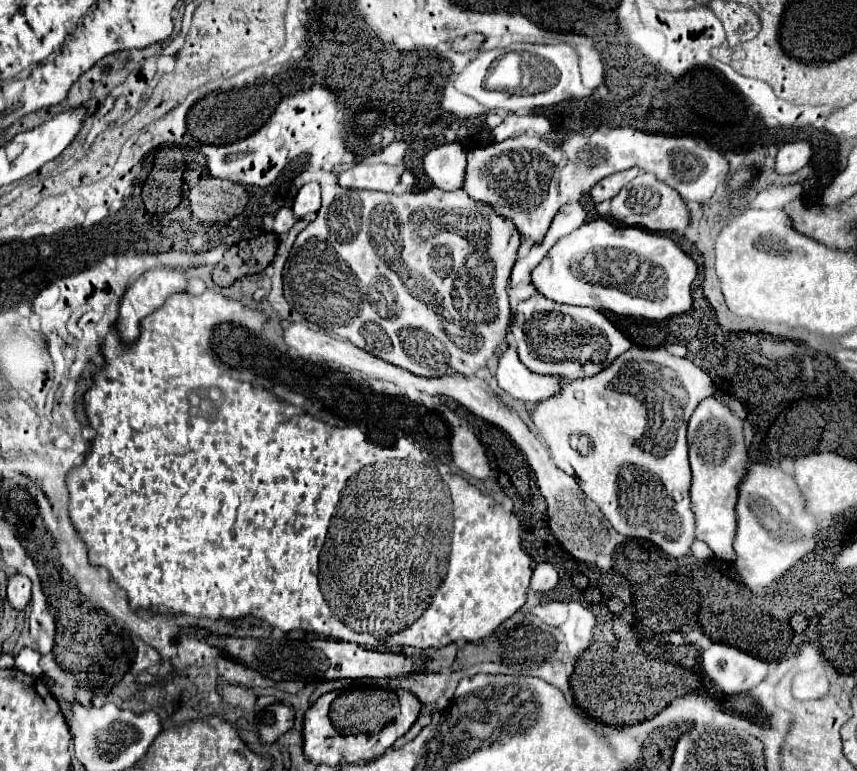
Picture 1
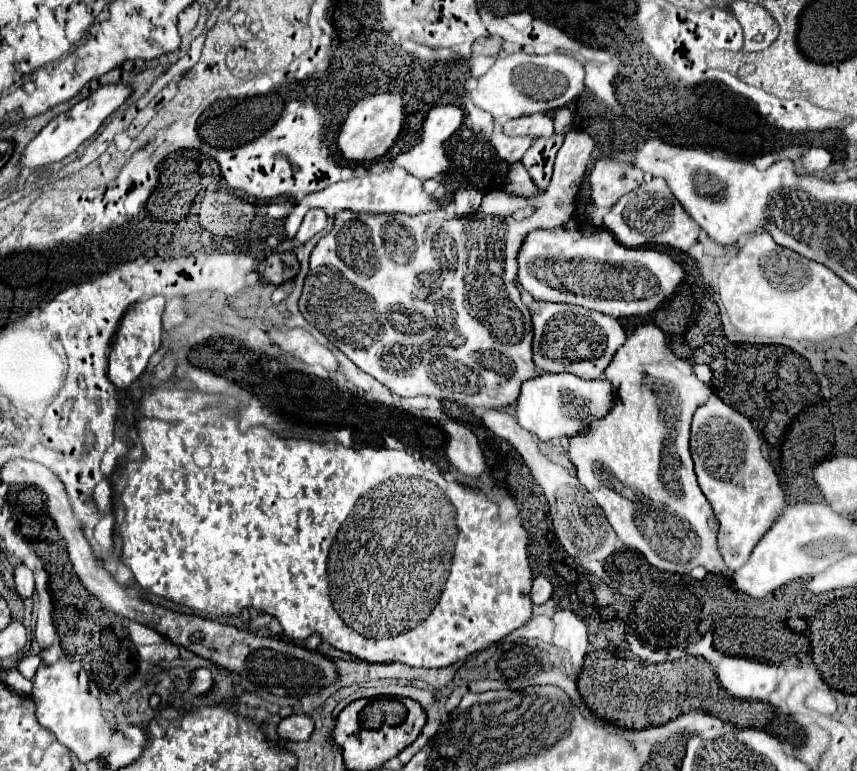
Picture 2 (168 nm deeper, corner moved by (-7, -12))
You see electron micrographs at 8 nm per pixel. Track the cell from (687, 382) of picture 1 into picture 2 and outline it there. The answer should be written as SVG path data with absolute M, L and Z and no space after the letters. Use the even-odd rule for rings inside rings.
M656 324L636 326L622 346L630 346L630 354L618 350L604 372L616 388L618 404L614 404L614 410L604 420L592 422L590 428L586 428L586 436L580 432L570 438L566 450L578 470L578 480L602 506L602 514L614 528L620 544L626 544L626 548L640 554L646 564L654 564L654 568L662 568L662 572L690 572L694 567L702 566L708 573L729 577L729 570L718 550L718 520L696 482L690 458L692 414L712 392L696 378L692 366L668 348L664 332Z

